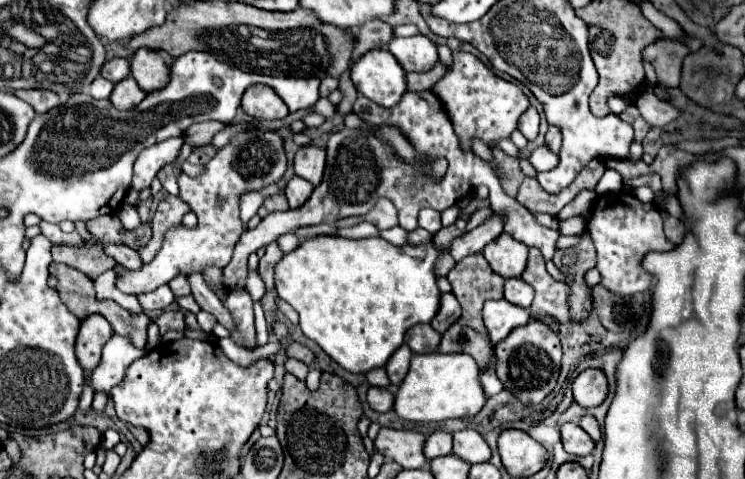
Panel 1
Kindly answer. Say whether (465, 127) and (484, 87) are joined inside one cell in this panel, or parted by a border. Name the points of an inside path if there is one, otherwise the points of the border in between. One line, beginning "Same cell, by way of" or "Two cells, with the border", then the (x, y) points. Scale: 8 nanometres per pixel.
Same cell, by way of (491, 94)

